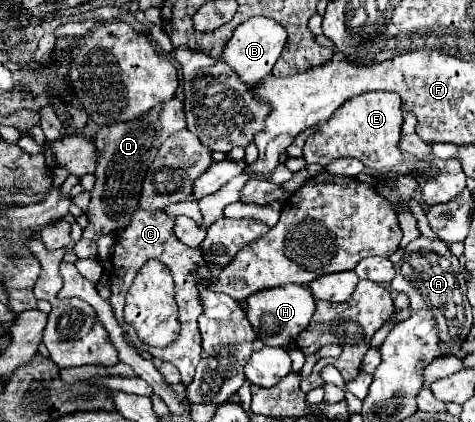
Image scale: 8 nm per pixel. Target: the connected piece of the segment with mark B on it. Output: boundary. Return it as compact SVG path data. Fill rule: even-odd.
M251 17L249 21L241 23L235 29L235 33L227 41L221 57L227 65L231 65L231 69L239 75L239 79L243 83L255 85L261 79L265 79L267 75L271 75L271 69L283 51L285 39L287 39L287 33L277 21L271 21L269 17Z

